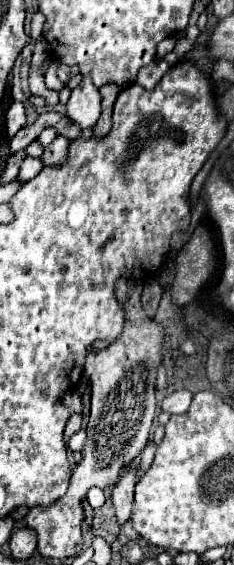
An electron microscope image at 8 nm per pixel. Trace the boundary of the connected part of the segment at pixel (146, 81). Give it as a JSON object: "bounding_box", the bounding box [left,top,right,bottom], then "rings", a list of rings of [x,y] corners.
{"bounding_box":[136,69,164,91],"rings":[[[140,69],[140,73],[138,73],[138,79],[136,79],[136,83],[138,83],[138,85],[142,85],[144,89],[152,91],[152,89],[154,89],[154,85],[158,85],[162,77],[164,77],[164,75],[142,75],[142,69]]]}

